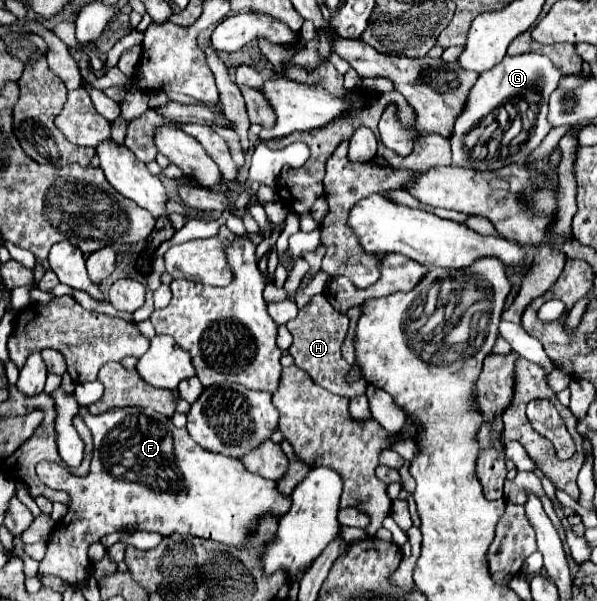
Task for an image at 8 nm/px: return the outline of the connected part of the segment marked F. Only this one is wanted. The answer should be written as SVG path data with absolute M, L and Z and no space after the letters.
M82 407L80 415L94 435L94 457L88 475L72 475L65 467L50 461L36 465L36 473L42 483L70 495L68 513L56 523L50 535L40 575L54 575L68 585L82 585L90 573L90 559L86 553L88 545L100 541L102 535L112 531L156 531L162 535L172 535L178 531L200 539L212 539L230 547L244 547L248 537L258 529L258 521L264 515L280 519L290 509L290 497L280 493L274 481L254 475L240 459L204 451L198 447L198 443L194 443L186 429L176 429L168 417L158 415L152 409L126 407L102 415L90 415L86 407Z

